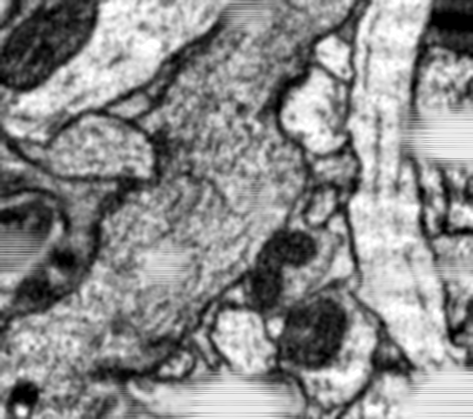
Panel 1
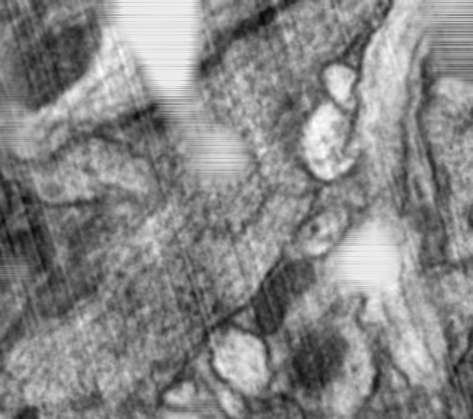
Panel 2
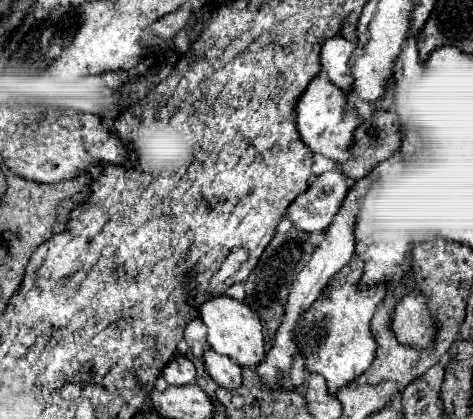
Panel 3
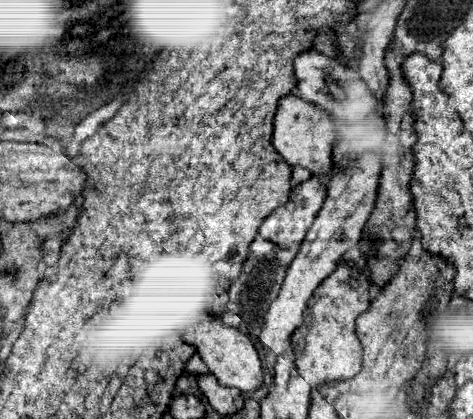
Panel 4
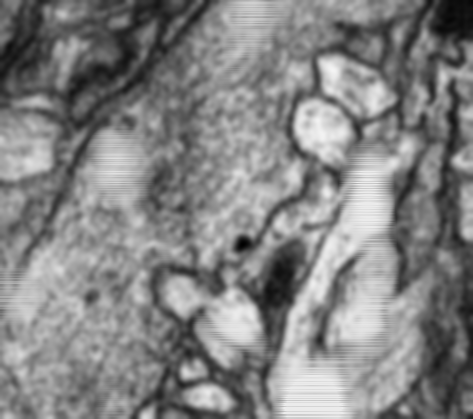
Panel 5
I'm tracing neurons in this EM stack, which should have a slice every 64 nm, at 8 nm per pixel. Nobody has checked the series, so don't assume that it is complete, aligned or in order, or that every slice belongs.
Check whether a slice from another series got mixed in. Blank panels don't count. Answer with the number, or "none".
none

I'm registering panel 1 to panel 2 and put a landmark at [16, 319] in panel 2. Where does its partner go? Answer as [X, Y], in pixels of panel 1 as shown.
[13, 296]

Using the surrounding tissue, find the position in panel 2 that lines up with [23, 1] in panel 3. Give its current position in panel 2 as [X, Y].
[30, 24]

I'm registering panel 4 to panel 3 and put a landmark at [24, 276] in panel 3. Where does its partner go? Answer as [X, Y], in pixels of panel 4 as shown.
[24, 318]

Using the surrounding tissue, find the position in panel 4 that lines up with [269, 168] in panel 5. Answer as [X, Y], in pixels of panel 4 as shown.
[254, 176]

